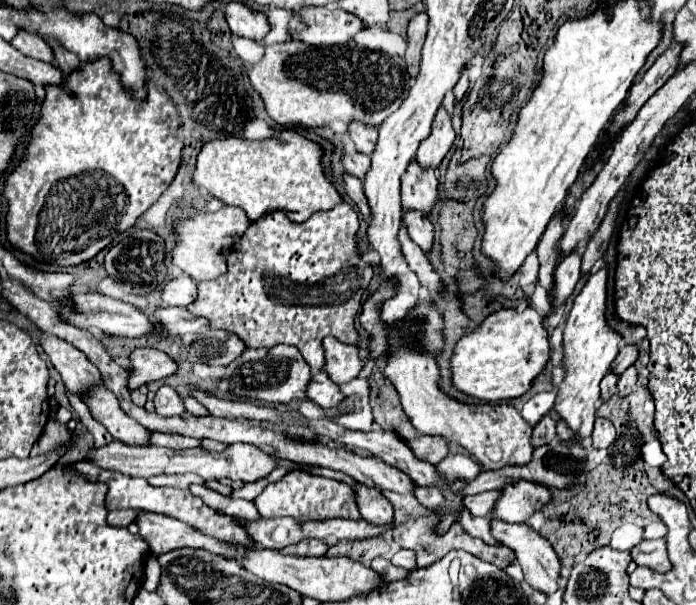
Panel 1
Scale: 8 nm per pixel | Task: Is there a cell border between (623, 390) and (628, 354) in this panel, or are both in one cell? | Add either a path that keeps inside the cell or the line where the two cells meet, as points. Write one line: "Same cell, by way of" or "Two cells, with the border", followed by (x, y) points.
Two cells, with the border (619, 377), (630, 366), (634, 365)

